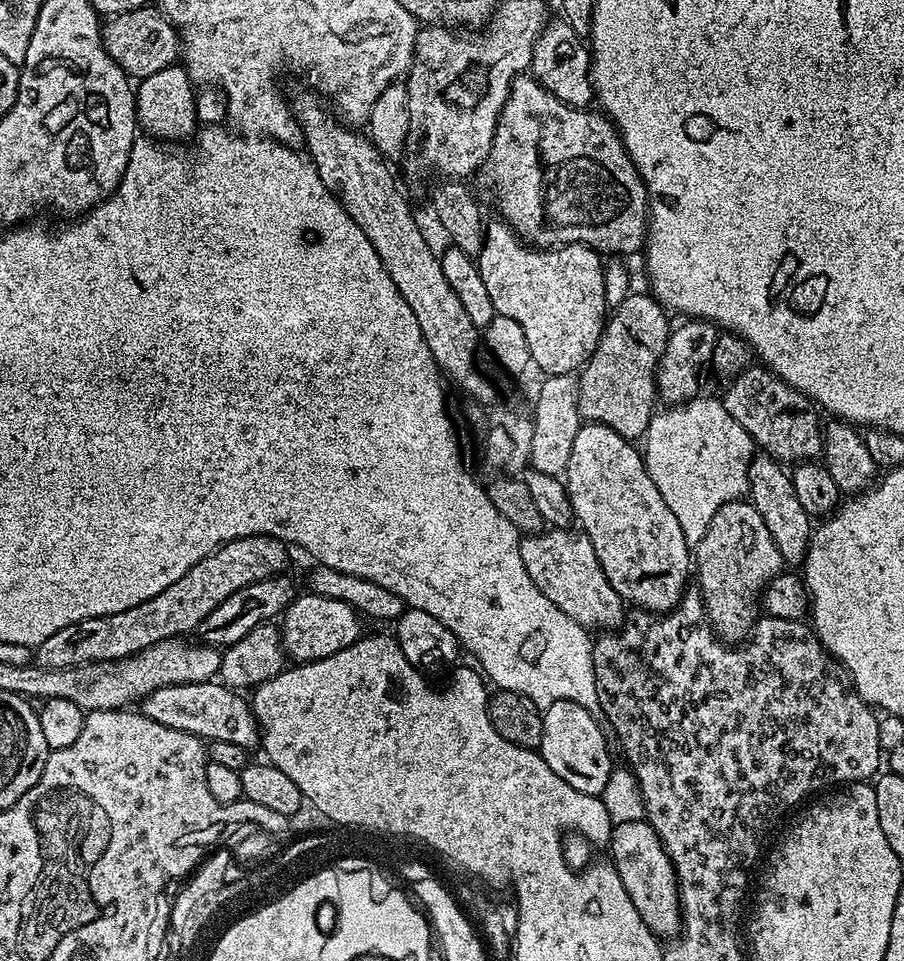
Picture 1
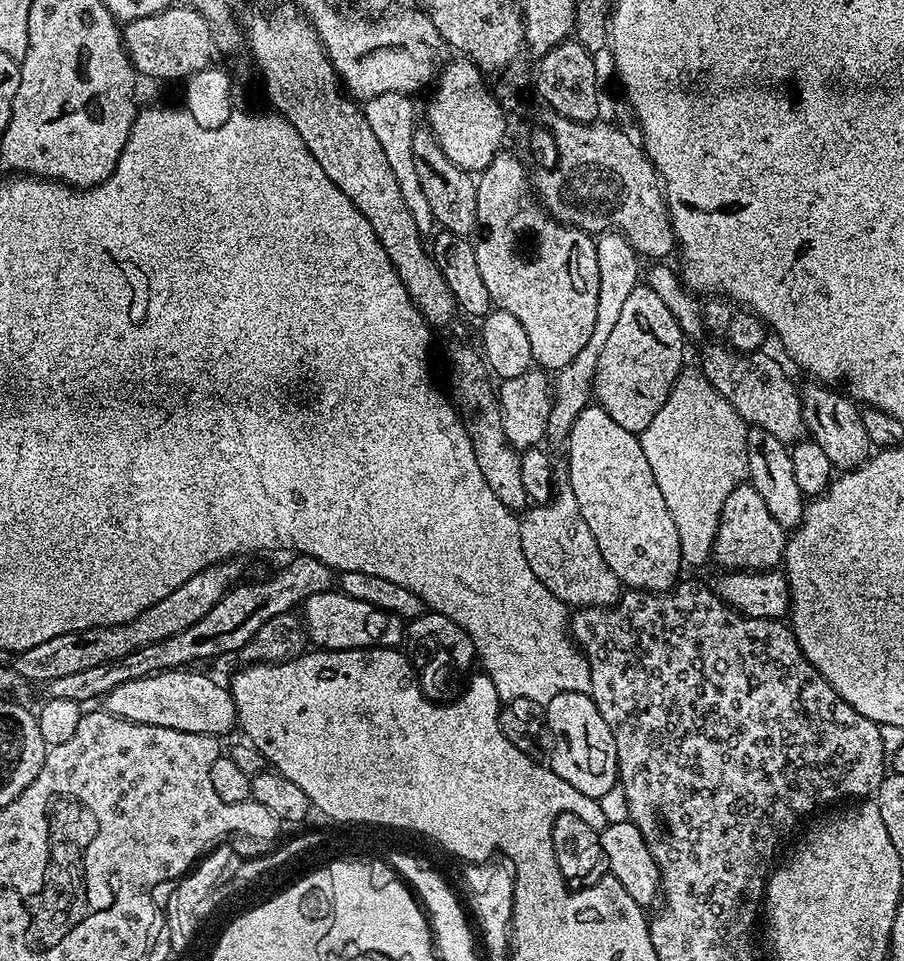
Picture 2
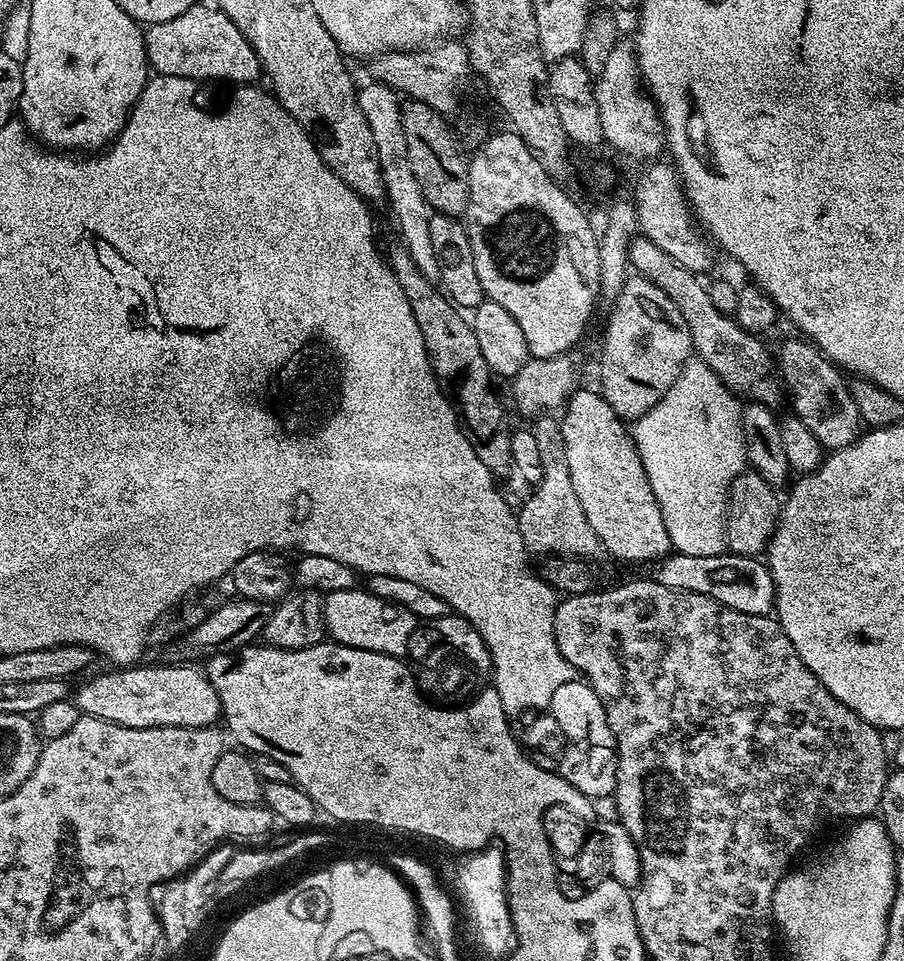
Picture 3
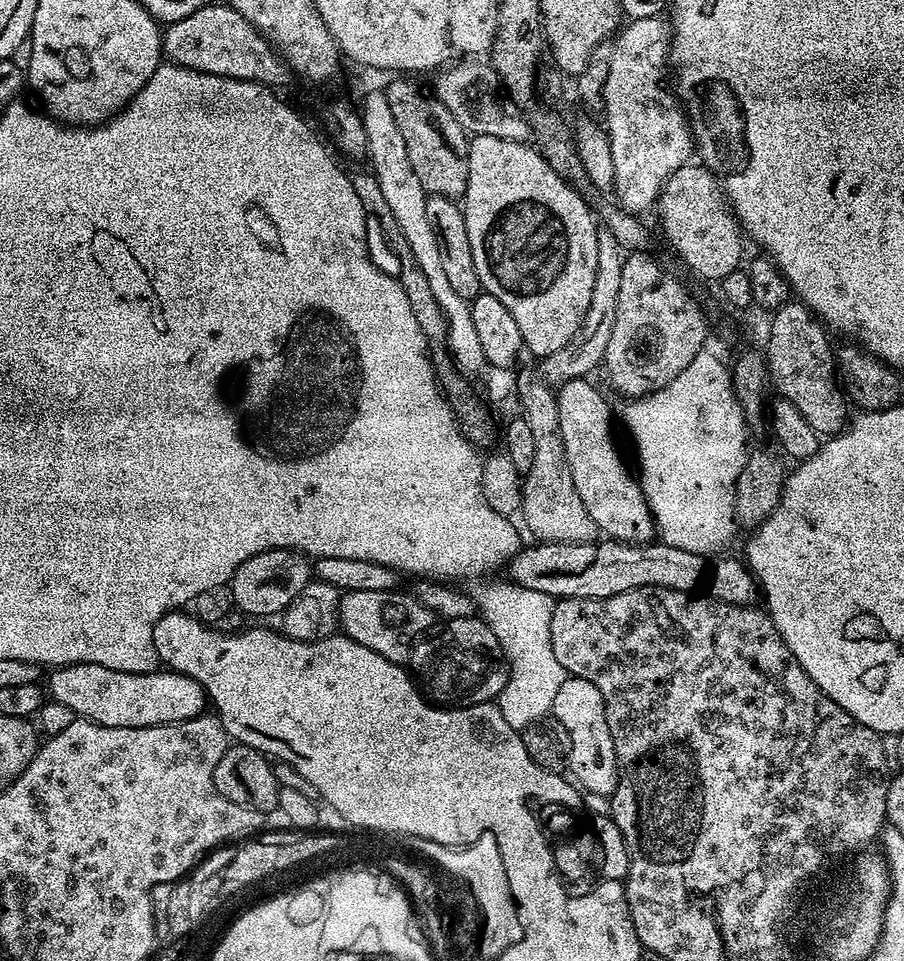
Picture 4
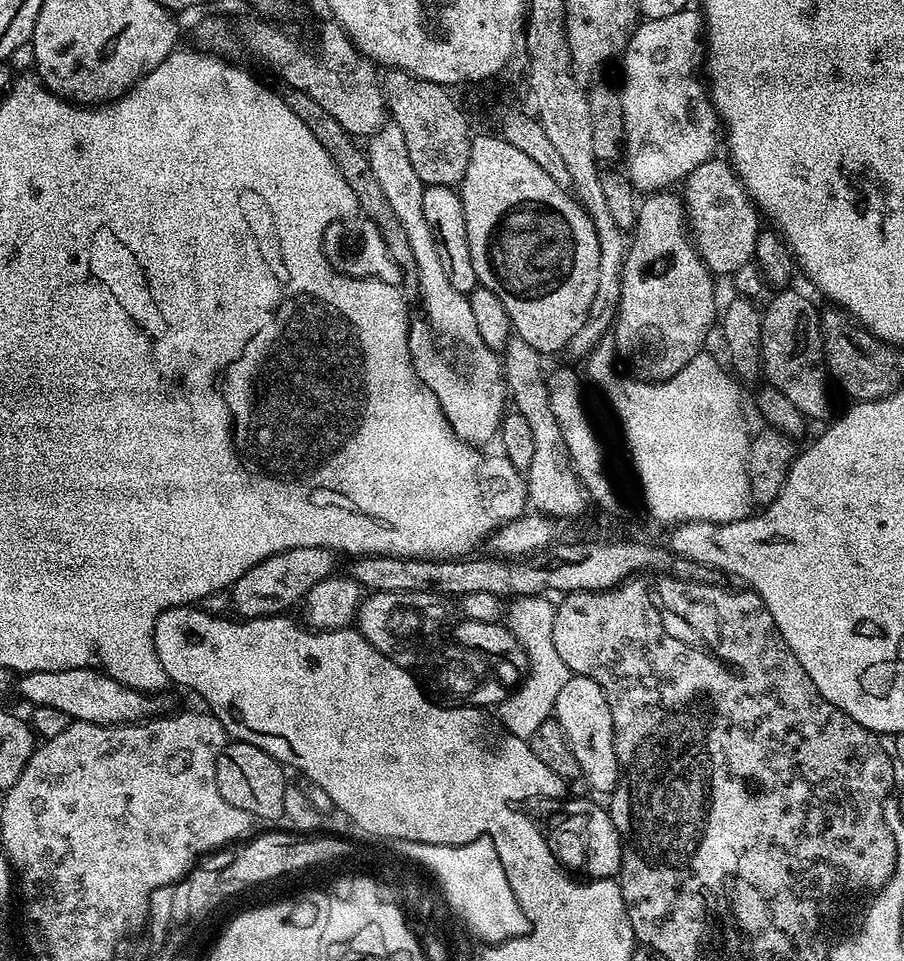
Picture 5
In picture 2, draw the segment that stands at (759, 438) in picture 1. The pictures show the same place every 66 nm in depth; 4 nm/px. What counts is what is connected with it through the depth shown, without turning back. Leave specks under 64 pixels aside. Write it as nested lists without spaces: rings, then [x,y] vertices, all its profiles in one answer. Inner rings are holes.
[[[712,342],[700,352],[699,371],[712,383],[714,390],[734,406],[734,410],[744,423],[766,430],[778,438],[778,442],[793,445],[806,436],[804,419],[802,418],[802,402],[800,388],[784,373],[784,368],[764,350],[756,352],[737,352],[724,342]]]

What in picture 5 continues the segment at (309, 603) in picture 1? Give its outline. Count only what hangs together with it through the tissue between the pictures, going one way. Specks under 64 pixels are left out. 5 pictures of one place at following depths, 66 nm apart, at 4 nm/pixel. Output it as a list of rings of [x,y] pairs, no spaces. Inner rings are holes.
[[[374,592],[361,601],[360,611],[356,613],[354,624],[364,635],[366,642],[370,642],[370,646],[374,646],[374,650],[386,654],[386,658],[390,658],[390,662],[411,669],[412,663],[418,660],[425,645],[437,633],[449,627],[453,617],[451,618],[452,608],[448,604],[451,604],[449,597],[442,596],[438,592]]]

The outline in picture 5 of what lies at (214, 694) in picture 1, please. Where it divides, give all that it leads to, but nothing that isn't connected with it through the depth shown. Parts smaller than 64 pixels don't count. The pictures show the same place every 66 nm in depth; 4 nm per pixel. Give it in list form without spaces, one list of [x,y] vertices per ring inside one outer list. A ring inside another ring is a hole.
[[[67,668],[66,670],[38,670],[37,672],[25,672],[19,677],[20,696],[29,700],[32,706],[54,706],[54,710],[63,710],[69,718],[75,722],[90,722],[91,724],[134,724],[143,722],[149,718],[156,718],[165,711],[164,696],[149,694],[128,688],[122,682],[110,678],[94,668]]]

